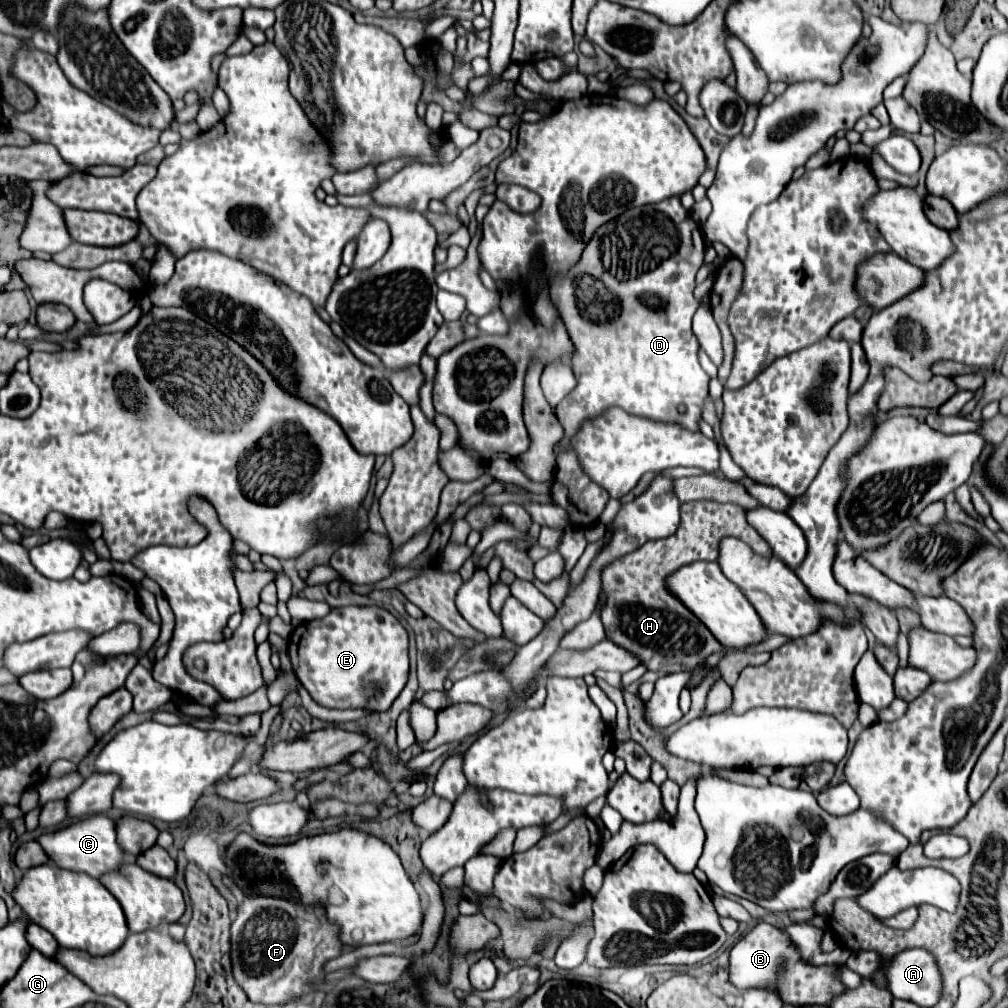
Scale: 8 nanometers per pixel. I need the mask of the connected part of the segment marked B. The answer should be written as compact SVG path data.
M765 922L758 923L748 935L740 940L730 951L729 978L739 988L761 988L769 982L781 992L783 1000L797 1006L823 1004L833 996L833 992L843 992L845 986L835 978L835 966L809 966L797 956L788 936Z

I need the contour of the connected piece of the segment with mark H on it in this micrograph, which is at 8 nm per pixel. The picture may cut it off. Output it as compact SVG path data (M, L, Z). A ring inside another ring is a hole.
M713 500L685 502L685 504L681 504L681 522L679 522L679 528L673 536L659 538L659 540L649 540L641 548L609 562L601 572L601 594L605 596L605 604L601 606L601 622L605 626L607 640L611 640L613 644L631 652L639 660L639 664L643 664L651 672L659 672L659 674L689 672L691 678L685 686L687 690L695 688L713 670L719 672L719 676L729 686L733 686L743 668L755 666L755 664L765 664L771 656L769 652L753 652L753 650L743 652L743 650L735 650L735 648L725 648L723 644L719 644L715 640L715 636L705 628L705 624L701 624L701 620L697 620L697 616L693 616L693 612L689 612L689 608L685 608L685 604L677 596L673 596L667 588L667 576L677 572L681 566L693 564L697 560L705 560L705 562L717 560L719 544L721 544L723 538L733 536L733 538L743 540L741 508L743 506L737 506L737 504L731 504L731 502L721 504L721 502L713 502ZM715 652L725 652L725 656L717 662L717 666L707 666L707 658Z

